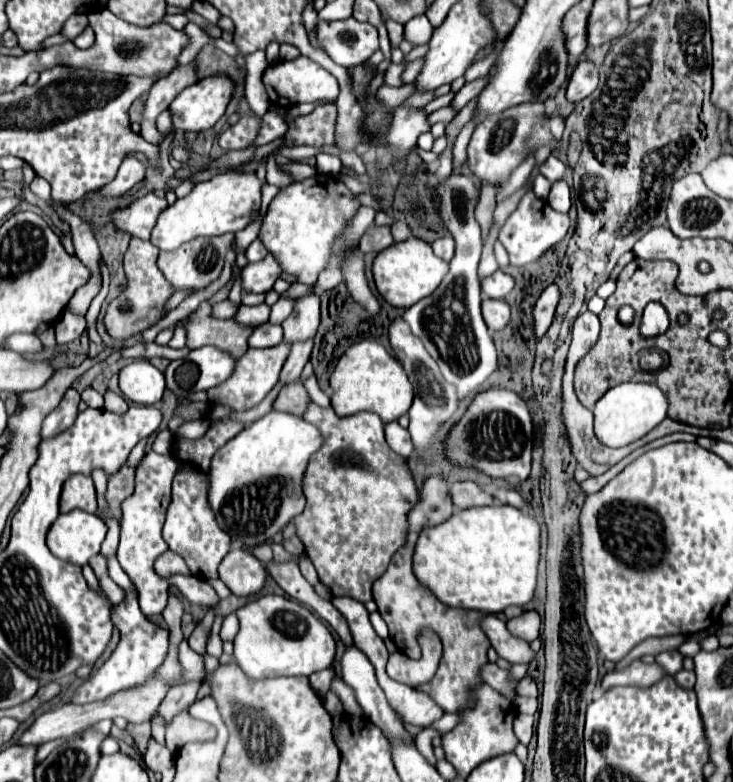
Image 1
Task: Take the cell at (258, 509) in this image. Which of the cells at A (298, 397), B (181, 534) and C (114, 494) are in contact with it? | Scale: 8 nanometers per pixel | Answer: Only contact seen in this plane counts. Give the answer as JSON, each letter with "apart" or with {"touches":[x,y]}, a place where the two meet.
{"A":{"touches":[287,412]},"B":{"touches":[213,512]},"C":"apart"}

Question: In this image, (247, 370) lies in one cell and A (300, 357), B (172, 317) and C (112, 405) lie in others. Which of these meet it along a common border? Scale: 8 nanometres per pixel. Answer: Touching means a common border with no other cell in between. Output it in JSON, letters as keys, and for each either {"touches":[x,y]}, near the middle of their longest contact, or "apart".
{"A":{"touches":[284,362]},"B":"apart","C":"apart"}

